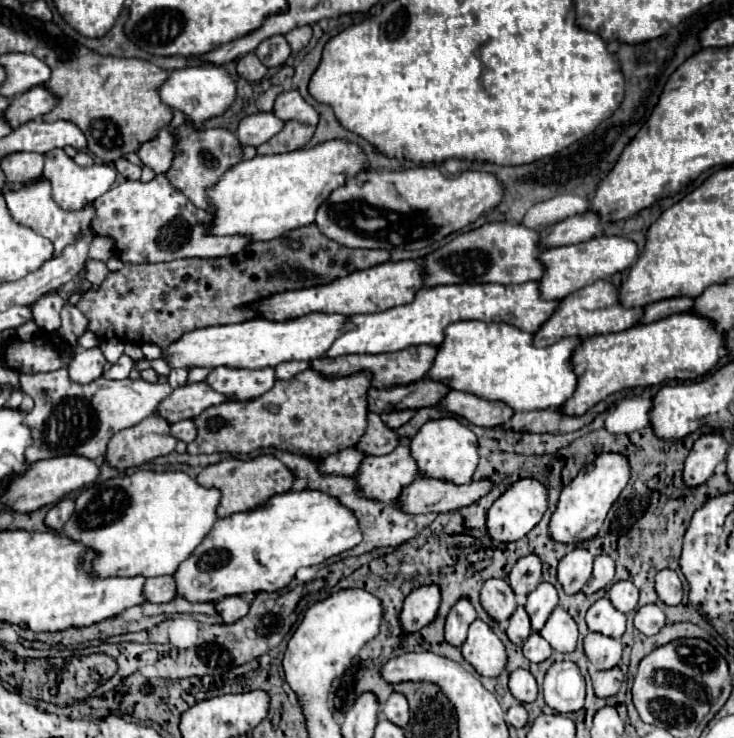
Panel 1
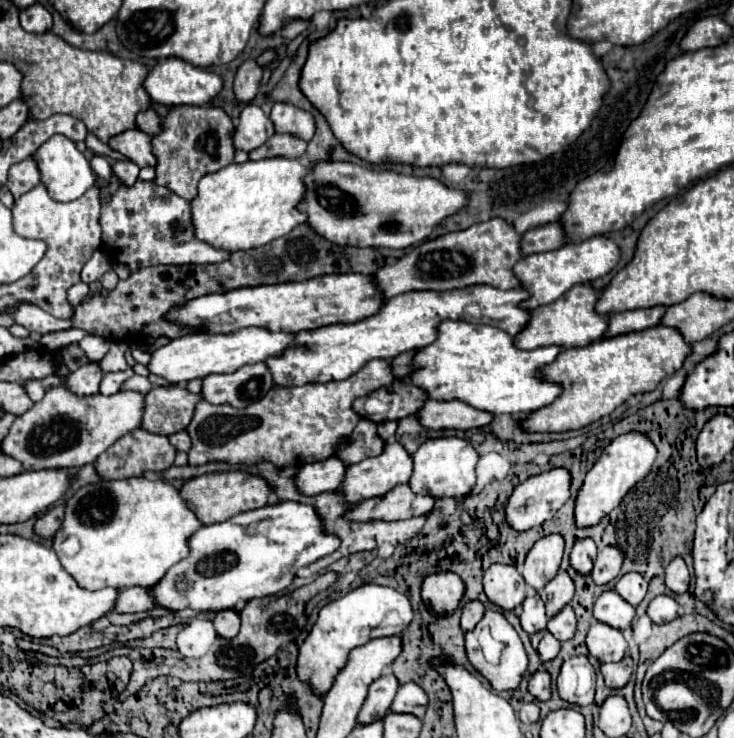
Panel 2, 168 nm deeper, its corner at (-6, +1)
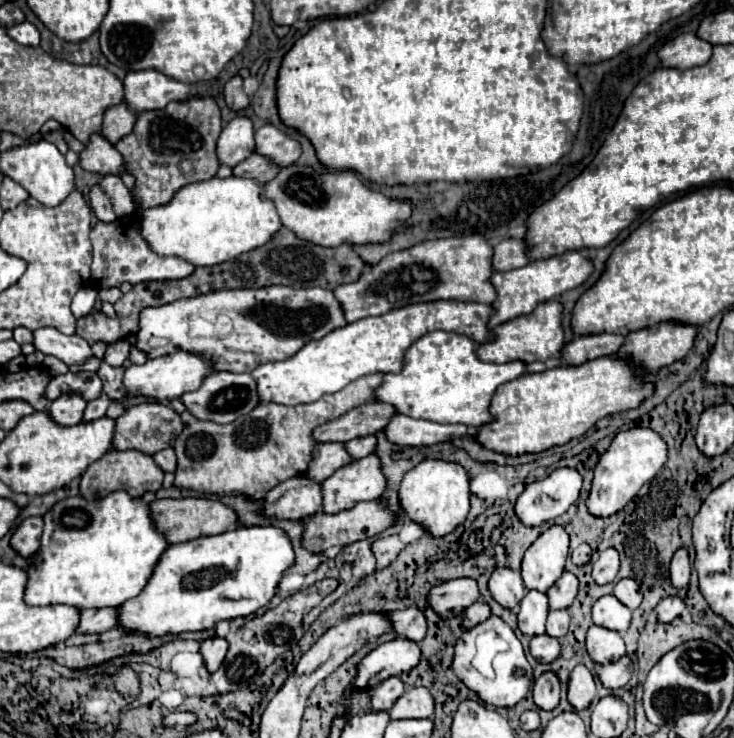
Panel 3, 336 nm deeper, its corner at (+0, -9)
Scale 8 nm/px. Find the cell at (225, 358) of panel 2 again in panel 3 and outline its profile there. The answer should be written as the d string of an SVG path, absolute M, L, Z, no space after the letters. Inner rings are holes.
M180 350L180 352L174 352L174 354L152 358L142 366L130 366L124 372L124 386L128 390L140 388L142 396L146 396L146 398L154 398L158 402L170 402L174 398L180 398L186 392L198 390L202 386L204 378L210 376L212 372L216 372L216 362L212 358Z

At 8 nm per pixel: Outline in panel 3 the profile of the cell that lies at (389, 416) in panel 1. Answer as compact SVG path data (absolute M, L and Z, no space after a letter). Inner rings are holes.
M364 436L364 438L354 438L354 440L346 442L346 450L350 452L350 456L354 460L360 460L360 458L372 454L374 446L376 446L376 436Z

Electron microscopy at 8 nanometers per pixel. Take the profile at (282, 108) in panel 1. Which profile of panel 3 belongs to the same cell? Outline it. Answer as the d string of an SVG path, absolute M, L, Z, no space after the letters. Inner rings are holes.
M264 124L256 130L256 152L270 156L278 166L290 166L300 158L302 148L298 140L290 138L280 128Z

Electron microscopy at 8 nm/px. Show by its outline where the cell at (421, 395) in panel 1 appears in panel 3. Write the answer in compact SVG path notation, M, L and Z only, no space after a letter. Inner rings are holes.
M372 400L348 410L336 420L318 426L312 434L316 442L348 442L352 438L360 438L384 430L394 414L396 408L392 404Z

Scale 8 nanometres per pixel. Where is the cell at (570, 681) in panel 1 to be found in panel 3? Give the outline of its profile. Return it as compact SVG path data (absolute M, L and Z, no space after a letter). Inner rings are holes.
M578 664L568 680L568 702L574 706L574 710L580 712L590 706L594 696L596 696L594 678L584 664Z

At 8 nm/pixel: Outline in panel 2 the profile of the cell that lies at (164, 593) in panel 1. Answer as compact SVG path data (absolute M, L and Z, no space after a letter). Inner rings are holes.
M126 588L118 592L116 598L116 606L114 612L144 612L144 610L152 610L156 606L154 598L150 596L148 588Z

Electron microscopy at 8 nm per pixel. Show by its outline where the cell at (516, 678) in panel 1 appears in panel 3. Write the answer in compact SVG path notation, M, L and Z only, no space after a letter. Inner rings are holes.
M544 672L534 682L534 704L542 710L554 710L560 700L560 682L556 674Z

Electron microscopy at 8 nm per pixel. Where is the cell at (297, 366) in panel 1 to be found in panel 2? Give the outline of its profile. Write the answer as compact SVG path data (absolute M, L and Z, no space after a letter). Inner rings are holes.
M486 284L466 286L446 292L406 292L380 306L380 310L354 324L334 324L296 334L294 346L286 348L280 356L266 360L276 386L304 386L310 382L344 380L362 370L370 360L392 360L402 352L420 350L436 340L436 326L442 320L466 320L496 326L510 336L516 336L528 322L528 312L518 304L528 298L522 288L498 290Z

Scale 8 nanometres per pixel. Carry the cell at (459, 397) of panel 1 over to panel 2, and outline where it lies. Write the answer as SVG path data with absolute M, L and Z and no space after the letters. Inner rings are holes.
M426 400L418 412L418 422L430 430L470 430L490 424L492 414L476 410L460 400Z

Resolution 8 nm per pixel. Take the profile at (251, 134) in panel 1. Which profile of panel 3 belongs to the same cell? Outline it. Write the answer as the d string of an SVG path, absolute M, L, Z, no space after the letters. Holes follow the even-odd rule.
M238 116L228 122L218 138L218 158L220 164L236 166L238 162L246 160L256 150L254 140L254 124L246 116Z

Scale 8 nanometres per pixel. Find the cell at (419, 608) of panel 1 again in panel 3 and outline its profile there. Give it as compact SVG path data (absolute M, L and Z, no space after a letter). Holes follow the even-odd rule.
M458 578L434 586L434 590L426 596L426 602L430 602L430 608L436 614L442 614L442 618L454 618L478 598L480 594L476 582L472 578Z

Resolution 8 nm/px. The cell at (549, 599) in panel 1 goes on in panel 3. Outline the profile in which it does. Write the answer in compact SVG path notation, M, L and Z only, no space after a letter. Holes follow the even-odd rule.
M564 572L558 582L554 582L554 586L546 592L548 596L548 606L550 610L560 610L560 608L568 608L578 592L578 580L574 574Z

